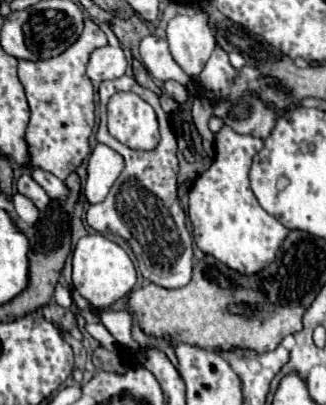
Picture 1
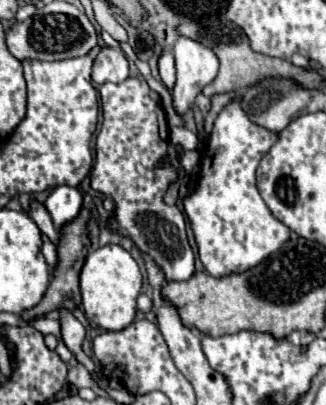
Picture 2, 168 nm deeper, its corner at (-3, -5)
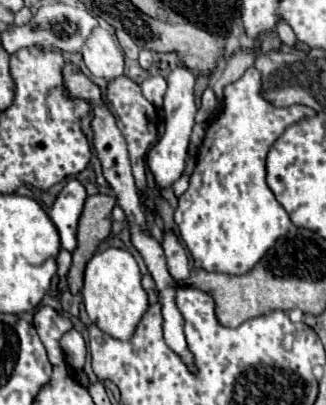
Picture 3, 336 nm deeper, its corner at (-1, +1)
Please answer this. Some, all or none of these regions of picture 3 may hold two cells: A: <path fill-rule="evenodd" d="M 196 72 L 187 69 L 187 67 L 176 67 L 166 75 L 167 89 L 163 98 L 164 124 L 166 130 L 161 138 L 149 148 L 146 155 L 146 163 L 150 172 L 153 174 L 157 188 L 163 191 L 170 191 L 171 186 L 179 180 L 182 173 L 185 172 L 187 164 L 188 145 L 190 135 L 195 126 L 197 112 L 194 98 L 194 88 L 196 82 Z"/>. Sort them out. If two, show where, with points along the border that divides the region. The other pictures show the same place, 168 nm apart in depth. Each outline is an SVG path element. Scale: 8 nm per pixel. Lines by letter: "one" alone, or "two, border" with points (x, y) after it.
A: one

